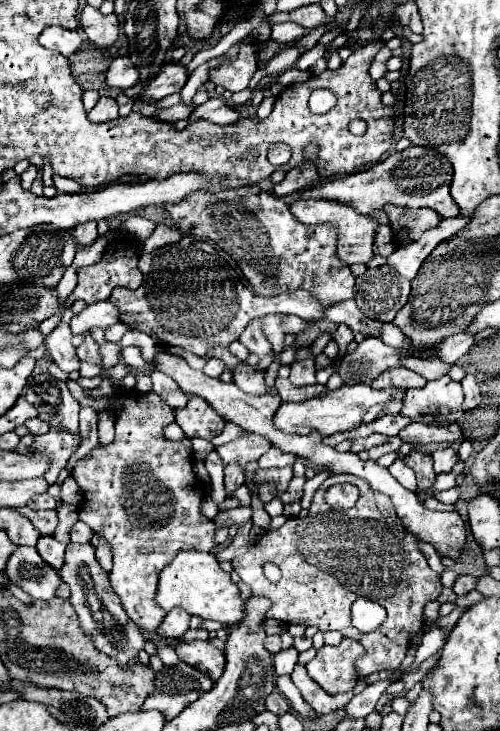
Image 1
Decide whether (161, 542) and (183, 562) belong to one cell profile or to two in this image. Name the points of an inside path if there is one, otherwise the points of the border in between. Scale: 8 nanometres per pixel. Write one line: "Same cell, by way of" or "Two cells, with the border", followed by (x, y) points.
Two cells, with the border (167, 612), (163, 612), (163, 609), (158, 607), (154, 599), (159, 574), (162, 572), (162, 569), (182, 551), (196, 550), (213, 554)

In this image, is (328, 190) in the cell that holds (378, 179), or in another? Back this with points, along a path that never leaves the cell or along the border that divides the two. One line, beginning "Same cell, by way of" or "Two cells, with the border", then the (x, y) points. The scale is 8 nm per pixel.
Same cell, by way of (355, 191)

